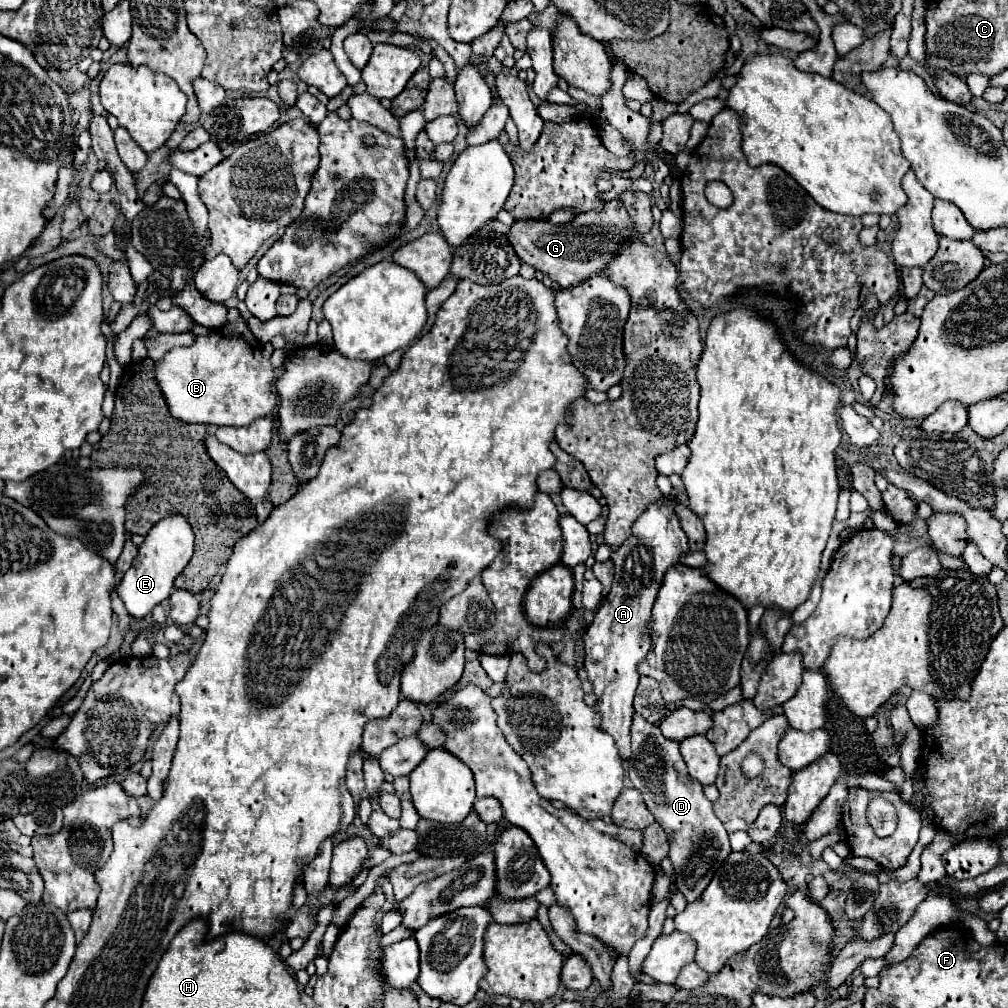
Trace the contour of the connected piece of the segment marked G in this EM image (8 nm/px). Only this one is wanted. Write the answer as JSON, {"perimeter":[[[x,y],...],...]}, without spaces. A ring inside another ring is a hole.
{"perimeter":[[[614,198],[604,206],[602,212],[576,214],[570,224],[554,226],[548,220],[524,220],[514,222],[504,236],[512,244],[522,264],[530,264],[550,280],[558,282],[562,288],[570,288],[590,276],[600,274],[606,268],[606,262],[612,260],[618,244],[622,244],[624,238],[634,236],[634,226],[630,224],[622,200]]]}

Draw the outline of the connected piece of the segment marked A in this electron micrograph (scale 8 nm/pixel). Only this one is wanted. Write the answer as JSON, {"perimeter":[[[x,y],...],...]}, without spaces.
{"perimeter":[[[652,504],[646,506],[646,510],[642,512],[642,516],[634,522],[632,526],[632,540],[622,542],[612,554],[610,560],[614,562],[614,584],[610,590],[608,600],[604,600],[600,604],[600,608],[596,610],[594,622],[588,626],[586,636],[584,636],[584,648],[586,648],[586,658],[584,658],[584,668],[588,672],[588,680],[592,682],[592,692],[596,694],[596,712],[600,714],[600,724],[598,728],[602,732],[608,732],[614,740],[616,740],[616,748],[620,752],[622,760],[630,758],[630,724],[632,724],[632,716],[634,716],[634,692],[640,680],[638,674],[638,664],[646,658],[648,650],[650,650],[650,612],[652,612],[652,604],[656,600],[656,594],[660,590],[664,572],[680,562],[680,554],[688,552],[688,536],[682,530],[682,526],[652,526],[652,520],[648,520],[648,510],[652,510]]]}

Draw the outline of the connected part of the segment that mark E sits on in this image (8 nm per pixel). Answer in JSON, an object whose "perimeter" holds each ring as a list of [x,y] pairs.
{"perimeter":[[[168,516],[160,520],[158,524],[152,526],[148,532],[144,544],[138,550],[138,556],[134,558],[132,568],[124,574],[120,586],[118,586],[118,596],[122,598],[128,614],[132,618],[146,618],[154,606],[164,602],[172,588],[176,576],[186,568],[194,554],[194,532],[192,526],[186,522],[184,516]]]}

